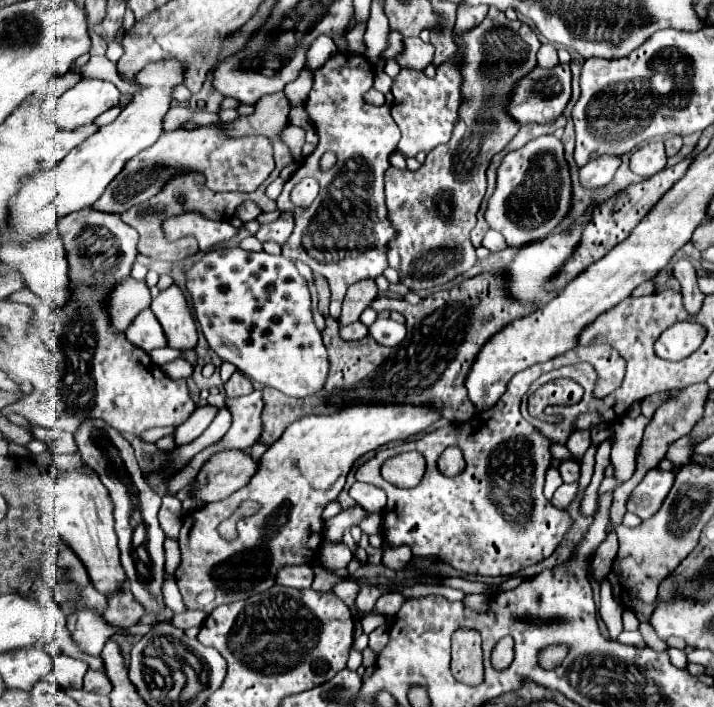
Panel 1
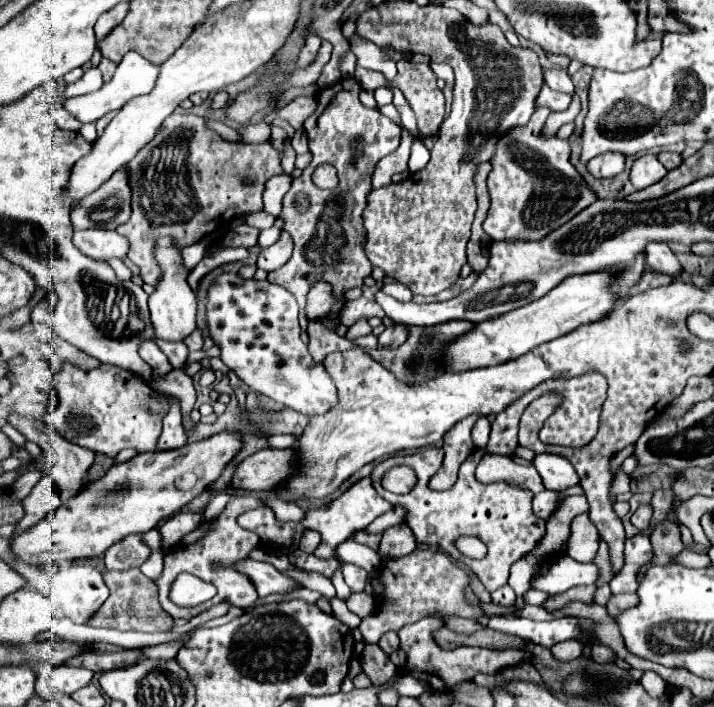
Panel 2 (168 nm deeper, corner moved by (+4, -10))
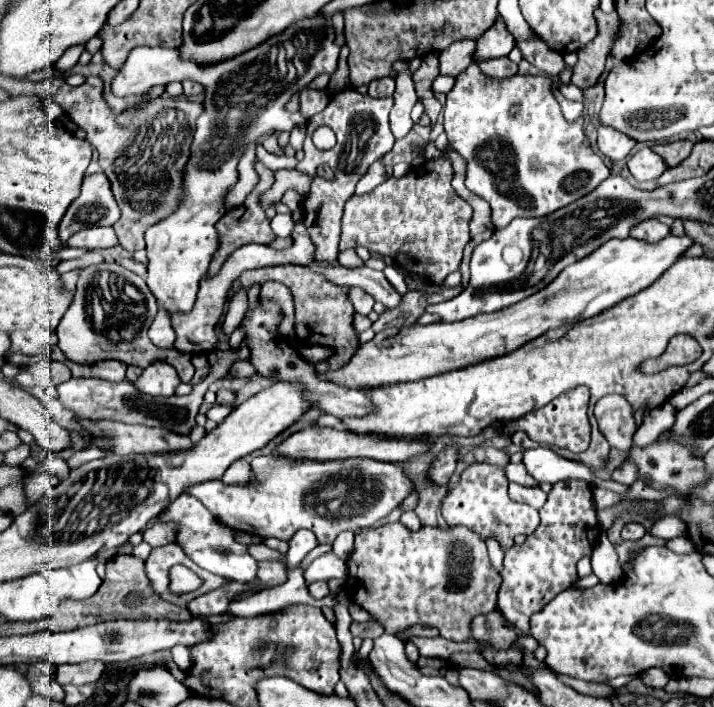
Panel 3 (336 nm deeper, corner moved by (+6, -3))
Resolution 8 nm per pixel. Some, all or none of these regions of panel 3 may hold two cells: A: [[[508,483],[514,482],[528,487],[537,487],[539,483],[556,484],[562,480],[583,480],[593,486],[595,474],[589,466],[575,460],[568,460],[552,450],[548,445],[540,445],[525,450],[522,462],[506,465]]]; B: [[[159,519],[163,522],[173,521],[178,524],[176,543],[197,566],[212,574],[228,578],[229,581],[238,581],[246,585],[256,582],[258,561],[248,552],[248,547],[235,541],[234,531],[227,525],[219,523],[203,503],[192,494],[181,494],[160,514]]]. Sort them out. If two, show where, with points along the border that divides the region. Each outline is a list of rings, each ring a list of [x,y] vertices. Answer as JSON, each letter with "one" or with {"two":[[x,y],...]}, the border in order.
{"A":{"two":[[522,462],[526,469],[540,482]]},"B":"one"}

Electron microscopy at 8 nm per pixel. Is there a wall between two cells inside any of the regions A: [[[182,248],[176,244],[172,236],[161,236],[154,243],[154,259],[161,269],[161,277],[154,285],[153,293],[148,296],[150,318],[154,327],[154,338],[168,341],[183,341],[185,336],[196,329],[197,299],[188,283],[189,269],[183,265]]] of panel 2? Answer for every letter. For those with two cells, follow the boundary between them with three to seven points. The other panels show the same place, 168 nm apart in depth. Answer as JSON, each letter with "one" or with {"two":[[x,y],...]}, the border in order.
{"A":"one"}

